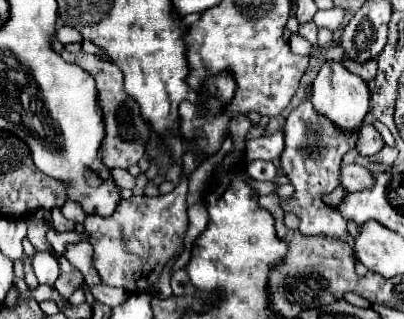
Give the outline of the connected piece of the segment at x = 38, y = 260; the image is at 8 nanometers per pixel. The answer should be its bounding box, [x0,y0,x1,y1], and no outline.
[32,251,60,287]

